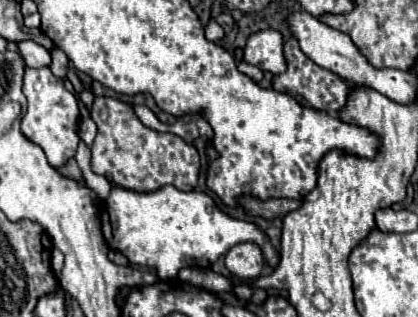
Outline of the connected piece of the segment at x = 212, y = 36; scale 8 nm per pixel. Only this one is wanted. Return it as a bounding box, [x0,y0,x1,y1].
[204,18,224,42]

